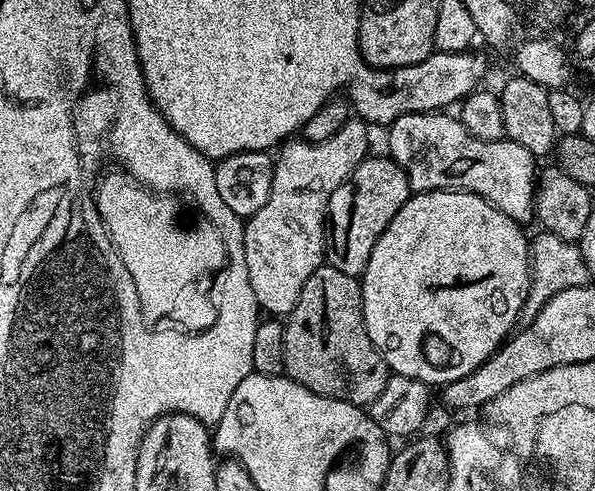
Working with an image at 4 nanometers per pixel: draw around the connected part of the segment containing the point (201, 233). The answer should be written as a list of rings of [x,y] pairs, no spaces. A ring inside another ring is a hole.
[[[125,171],[108,174],[107,177],[99,183],[98,194],[93,194],[92,200],[102,220],[102,226],[106,228],[106,234],[110,236],[110,242],[116,247],[120,263],[124,263],[124,267],[128,267],[128,275],[132,275],[132,283],[136,283],[136,295],[140,303],[140,311],[147,322],[175,321],[176,324],[183,325],[183,327],[186,328],[183,330],[186,331],[201,331],[212,327],[212,323],[218,314],[216,304],[216,278],[226,265],[226,244],[224,243],[224,239],[220,239],[220,231],[216,231],[214,224],[197,211],[191,211],[191,213],[189,213],[189,211],[178,202],[181,200],[179,200],[177,196],[163,195],[155,193],[145,187],[140,187],[138,182]]]

